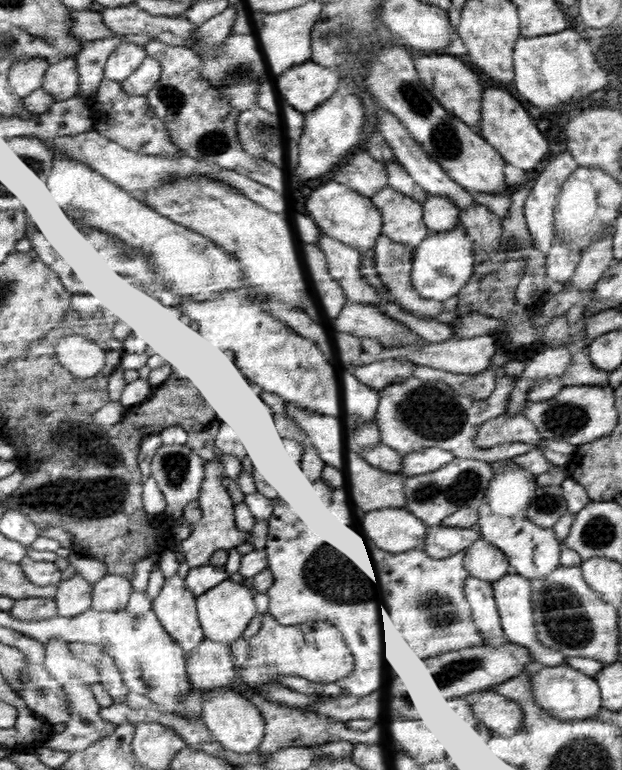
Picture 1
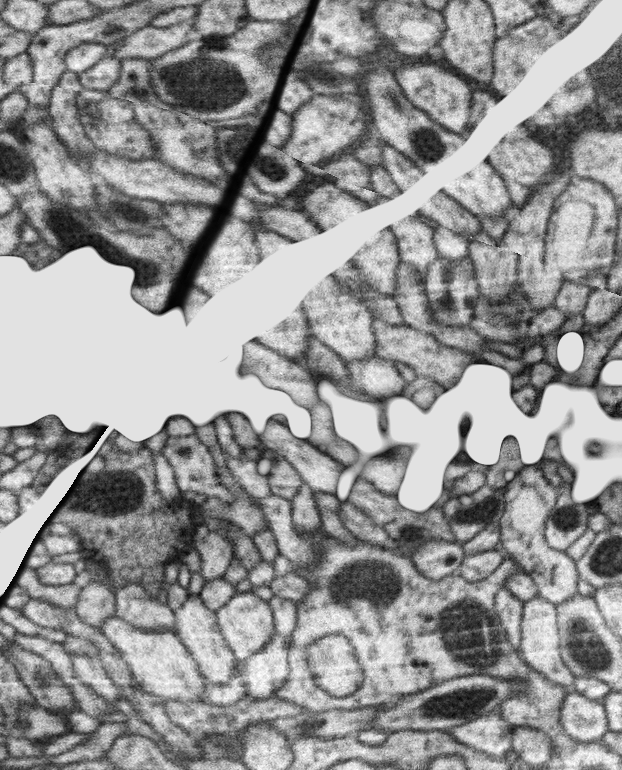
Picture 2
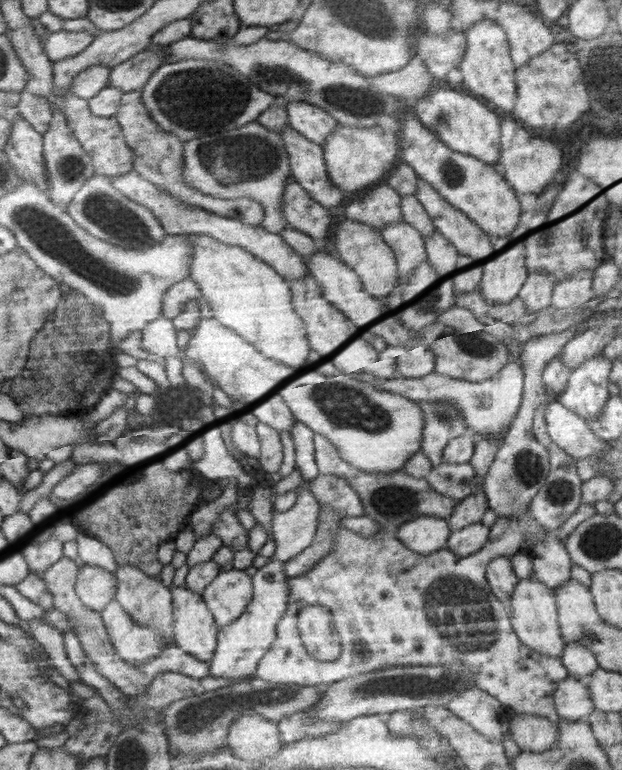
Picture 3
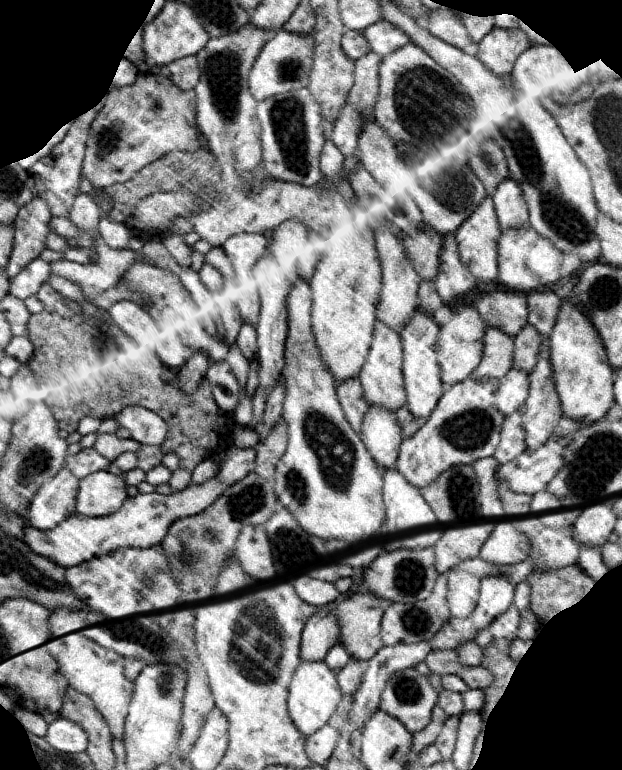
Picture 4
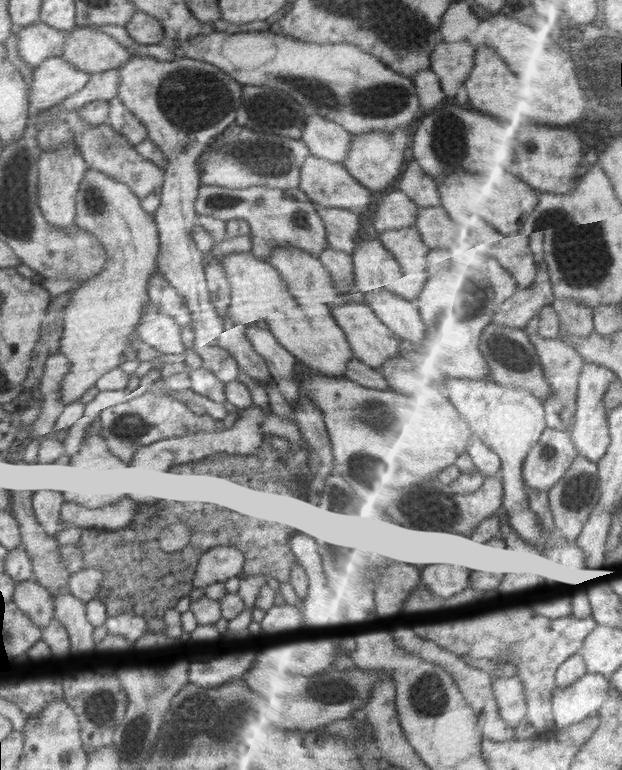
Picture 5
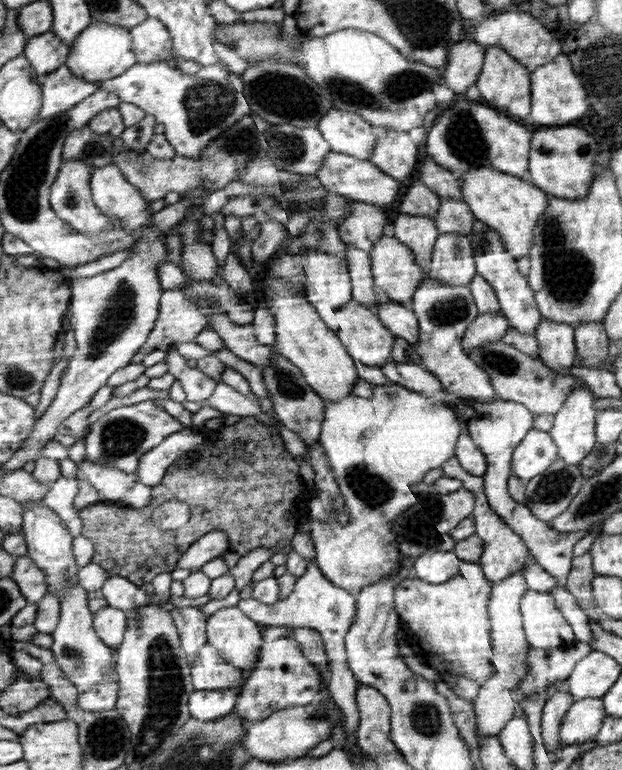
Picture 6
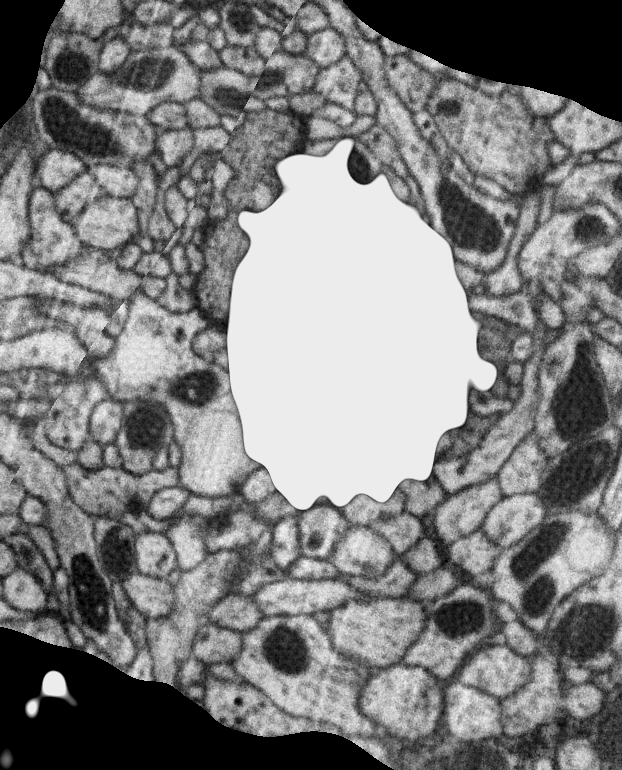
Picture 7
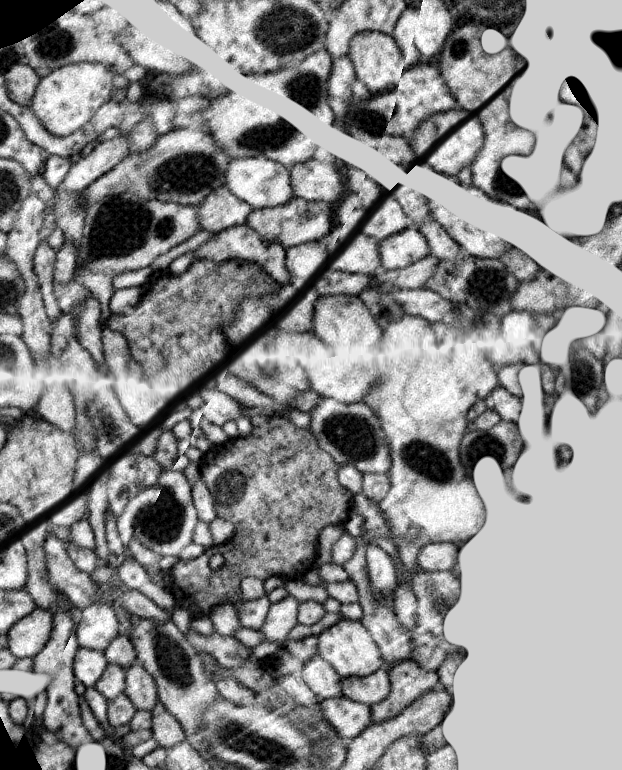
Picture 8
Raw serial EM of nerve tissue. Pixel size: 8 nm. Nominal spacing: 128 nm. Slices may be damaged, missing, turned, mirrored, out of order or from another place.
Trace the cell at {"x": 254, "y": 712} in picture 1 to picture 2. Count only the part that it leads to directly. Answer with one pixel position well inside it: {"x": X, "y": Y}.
{"x": 268, "y": 754}

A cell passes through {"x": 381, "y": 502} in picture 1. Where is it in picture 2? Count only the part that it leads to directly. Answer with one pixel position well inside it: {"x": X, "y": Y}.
{"x": 412, "y": 523}

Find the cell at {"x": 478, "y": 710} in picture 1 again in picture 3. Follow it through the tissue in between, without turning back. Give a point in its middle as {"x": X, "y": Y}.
{"x": 533, "y": 733}

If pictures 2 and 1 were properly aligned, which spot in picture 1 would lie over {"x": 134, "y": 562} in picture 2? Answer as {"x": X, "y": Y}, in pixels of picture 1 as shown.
{"x": 120, "y": 560}

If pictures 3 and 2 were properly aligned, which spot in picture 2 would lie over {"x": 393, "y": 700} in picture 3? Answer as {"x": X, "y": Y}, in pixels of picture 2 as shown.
{"x": 407, "y": 723}

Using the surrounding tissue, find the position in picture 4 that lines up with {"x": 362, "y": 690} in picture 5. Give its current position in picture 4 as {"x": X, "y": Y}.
{"x": 126, "y": 633}

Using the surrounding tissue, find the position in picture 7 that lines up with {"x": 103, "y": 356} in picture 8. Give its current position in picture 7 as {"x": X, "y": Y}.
{"x": 509, "y": 294}

